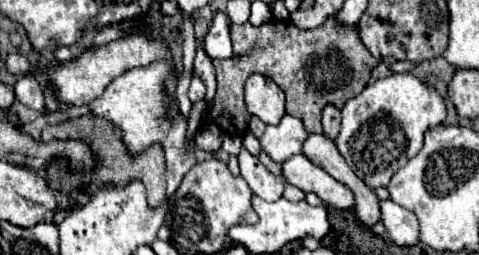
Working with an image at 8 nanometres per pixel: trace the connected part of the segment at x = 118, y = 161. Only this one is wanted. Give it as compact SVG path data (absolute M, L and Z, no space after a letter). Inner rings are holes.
M89 112L85 116L61 122L61 124L53 124L47 126L41 134L41 140L65 140L65 138L81 138L87 140L91 144L91 148L95 148L95 152L99 154L101 162L99 168L95 168L95 172L69 172L63 164L63 160L59 160L59 164L51 164L49 168L49 184L55 190L63 190L63 192L71 192L71 190L79 190L83 184L91 186L91 192L95 194L99 188L103 188L103 184L113 182L113 184L127 184L127 180L139 178L143 180L143 184L147 184L147 200L151 206L159 206L165 198L165 156L163 156L163 146L161 144L153 144L147 150L143 150L139 156L131 156L125 142L123 142L123 134L119 128L115 128L109 120Z

